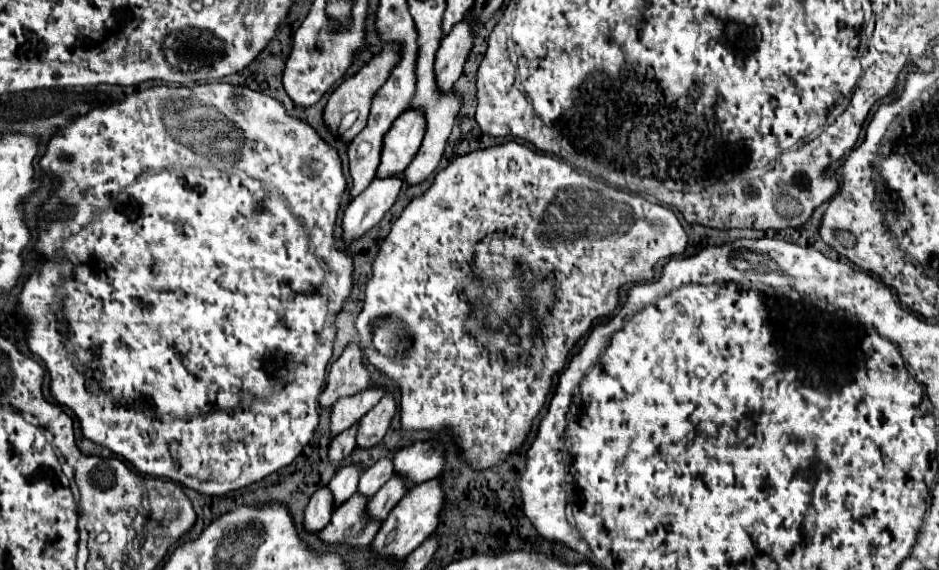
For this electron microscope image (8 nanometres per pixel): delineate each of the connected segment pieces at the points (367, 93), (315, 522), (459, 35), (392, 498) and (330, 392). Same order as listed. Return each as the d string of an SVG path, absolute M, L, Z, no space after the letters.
M397 42L385 44L385 48L381 50L381 54L377 54L369 64L365 64L355 76L343 80L343 84L329 96L329 102L327 102L327 106L325 106L323 118L325 118L327 126L329 126L333 132L337 132L337 128L339 128L339 124L341 124L341 120L343 120L343 116L345 116L347 112L359 110L359 118L357 118L355 124L353 124L349 130L345 130L345 134L343 134L343 140L345 140L345 142L351 142L351 140L365 128L365 122L367 122L369 110L371 110L371 100L373 100L373 96L377 94L377 90L387 82L387 78L389 78L393 66L395 66L399 60L401 60L401 46L399 46Z
M327 486L319 488L311 496L311 500L309 500L307 508L305 508L305 520L303 520L305 528L311 530L311 532L319 532L321 528L327 526L333 510L335 510L335 502L333 502L331 490Z
M471 8L465 12L465 18L457 22L457 26L453 26L453 30L441 40L441 48L435 58L435 76L439 88L449 90L461 76L463 64L467 62L473 50L475 26L477 22L473 22L473 8Z
M391 476L389 482L385 482L385 486L381 486L381 490L369 500L369 516L385 520L391 508L403 498L405 492L405 482L401 482L401 478Z
M347 344L341 358L333 362L325 392L321 394L321 406L329 408L341 396L351 396L369 386L369 370L363 364L363 354L357 344Z

